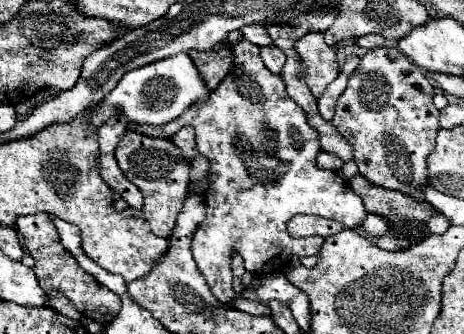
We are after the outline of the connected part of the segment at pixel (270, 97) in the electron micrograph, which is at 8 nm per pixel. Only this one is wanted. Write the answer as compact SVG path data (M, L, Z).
M239 41L235 45L229 45L235 63L229 71L229 75L221 81L221 85L209 95L207 101L201 101L181 117L165 123L165 125L137 125L129 123L129 131L137 131L141 135L149 137L163 137L169 139L177 129L183 125L191 125L195 129L197 137L197 149L201 155L205 155L211 163L211 187L205 193L205 205L207 205L207 217L199 225L199 229L193 235L191 251L193 259L205 277L211 293L223 307L233 307L232 300L236 293L231 286L231 255L239 253L245 261L245 269L253 275L267 275L267 273L283 273L289 267L291 257L307 257L317 255L323 237L301 237L293 239L287 233L287 223L295 215L319 215L327 219L335 219L347 227L357 227L365 221L367 211L363 209L361 197L349 189L349 183L341 179L335 171L321 171L315 163L319 147L317 131L307 123L307 117L303 109L287 95L285 85L279 75L273 75L259 57L259 47L249 41Z

